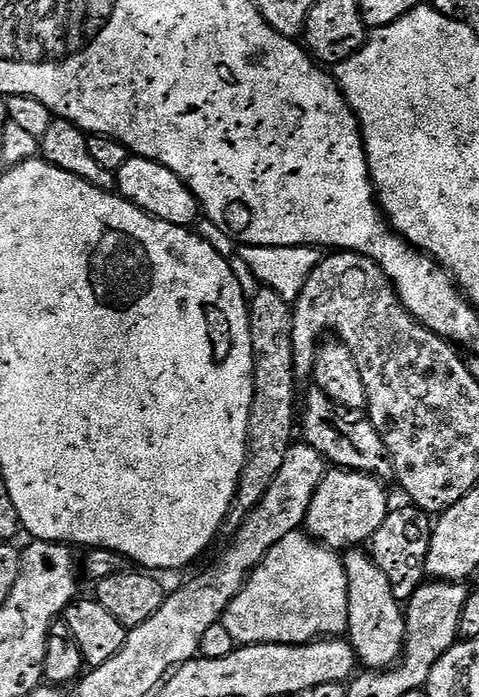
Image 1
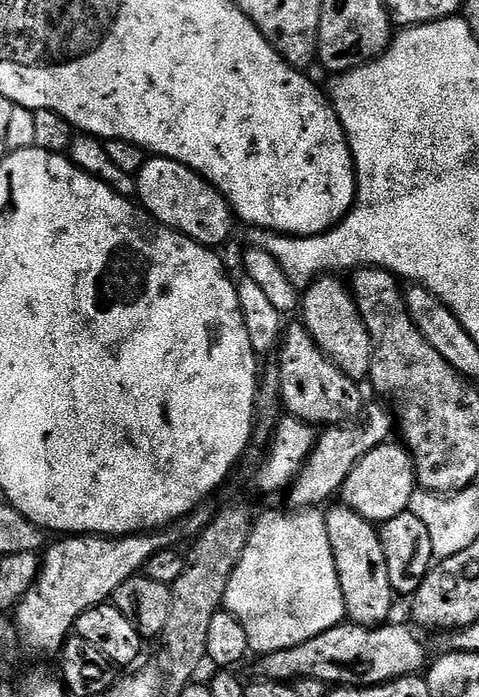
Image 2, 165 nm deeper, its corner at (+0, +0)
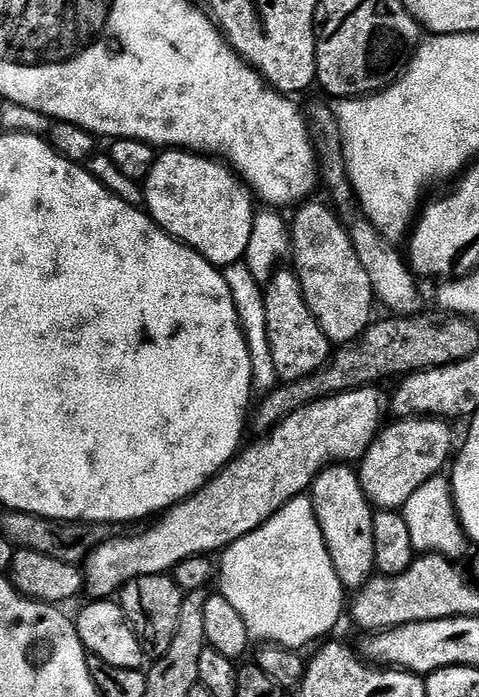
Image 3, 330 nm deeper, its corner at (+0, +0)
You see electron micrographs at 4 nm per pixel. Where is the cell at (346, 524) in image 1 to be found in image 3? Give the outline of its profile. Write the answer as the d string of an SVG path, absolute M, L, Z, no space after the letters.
M400 418L392 423L396 424L390 425L389 428L387 425L377 435L358 464L362 490L369 504L380 510L402 509L407 499L414 494L414 490L418 490L428 479L445 471L454 452L452 432L444 425L447 423L443 419Z

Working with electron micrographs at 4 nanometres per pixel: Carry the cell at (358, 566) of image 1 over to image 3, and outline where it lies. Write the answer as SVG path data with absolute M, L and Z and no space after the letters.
M329 466L317 476L310 489L310 499L320 529L324 535L326 546L330 550L330 558L334 562L334 570L346 590L359 590L372 579L376 572L376 559L374 558L374 515L373 505L369 504L366 494L360 485L360 477L348 466Z

